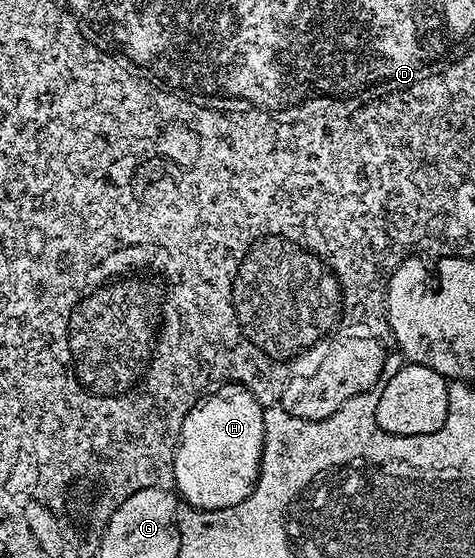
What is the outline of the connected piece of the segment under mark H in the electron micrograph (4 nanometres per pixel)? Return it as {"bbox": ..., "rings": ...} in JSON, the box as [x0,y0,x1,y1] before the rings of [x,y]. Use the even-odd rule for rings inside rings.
{"bbox":[174,381,267,510],"rings":[[[228,381],[214,393],[201,398],[188,412],[177,436],[174,475],[198,473],[204,477],[186,477],[186,487],[174,487],[179,498],[189,507],[200,510],[222,510],[236,506],[253,493],[253,487],[238,489],[234,475],[224,473],[255,473],[260,475],[261,455],[264,453],[267,420],[265,408],[257,396],[244,385]],[[216,473],[216,475],[212,475]],[[196,483],[196,487],[192,487]],[[198,483],[214,483],[210,489]]]}

